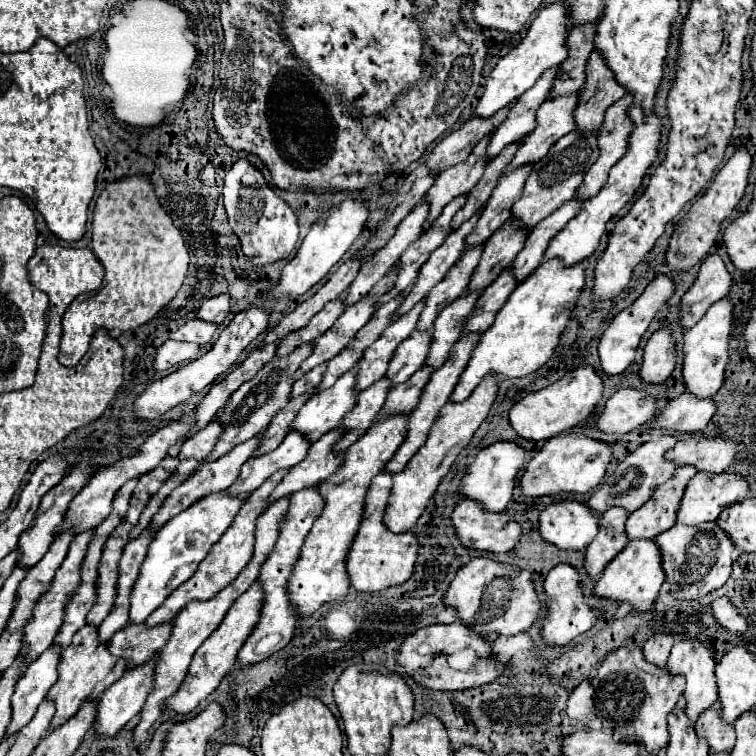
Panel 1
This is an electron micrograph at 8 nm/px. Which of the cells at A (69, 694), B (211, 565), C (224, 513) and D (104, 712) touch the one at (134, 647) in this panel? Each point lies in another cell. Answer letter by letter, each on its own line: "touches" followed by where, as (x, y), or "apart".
A: touches (115, 657)
B: touches (157, 625)
C: touches (135, 623)
D: touches (143, 663)

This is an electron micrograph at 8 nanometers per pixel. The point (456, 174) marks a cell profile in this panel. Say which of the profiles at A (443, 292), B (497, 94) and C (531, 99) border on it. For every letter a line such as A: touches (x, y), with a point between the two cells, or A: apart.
A: apart
B: apart
C: touches (486, 149)

